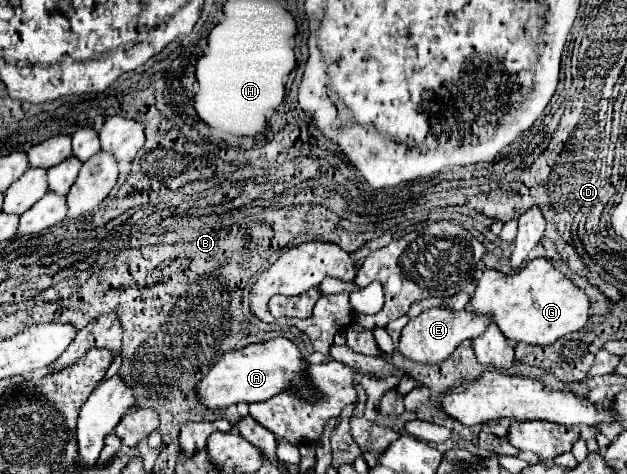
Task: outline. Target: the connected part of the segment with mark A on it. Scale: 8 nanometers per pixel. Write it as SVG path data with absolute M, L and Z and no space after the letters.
M274 338L262 344L250 344L246 348L226 352L206 378L196 386L198 398L210 410L222 410L236 402L264 402L284 390L294 392L298 398L316 402L320 396L312 382L306 378L310 364L302 358L298 346L288 338Z

